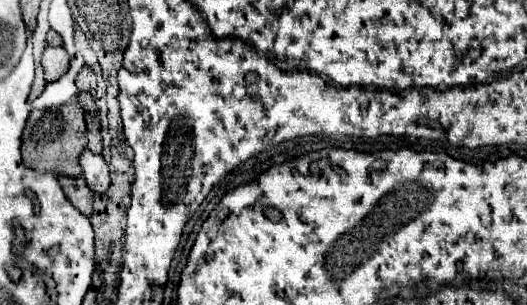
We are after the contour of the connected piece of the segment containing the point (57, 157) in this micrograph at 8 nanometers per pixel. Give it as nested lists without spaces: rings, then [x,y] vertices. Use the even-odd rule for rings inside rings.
[[[67,103],[57,109],[43,109],[43,111],[31,111],[25,131],[23,131],[23,145],[21,155],[23,163],[29,169],[35,169],[39,173],[53,173],[53,175],[65,175],[65,177],[81,177],[83,171],[79,167],[79,155],[87,147],[87,135],[85,135],[85,111],[75,105]]]

